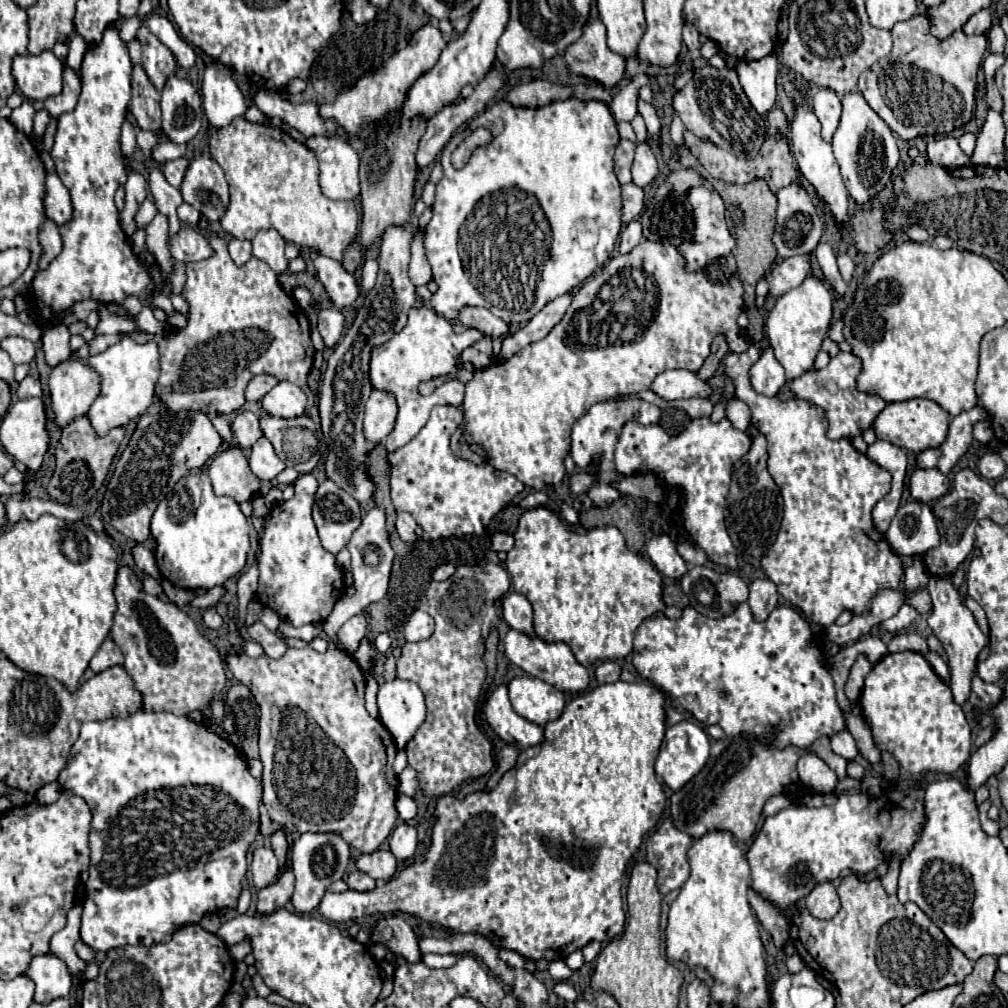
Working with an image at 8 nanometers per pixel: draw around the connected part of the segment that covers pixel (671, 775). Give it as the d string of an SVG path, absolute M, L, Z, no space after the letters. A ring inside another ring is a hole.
M681 721L681 723L669 727L665 733L659 757L655 761L657 777L663 779L663 783L673 791L681 789L691 777L695 777L695 773L699 773L699 769L703 769L703 765L707 763L707 757L709 757L709 747L711 747L709 735L705 733L705 729L699 723Z

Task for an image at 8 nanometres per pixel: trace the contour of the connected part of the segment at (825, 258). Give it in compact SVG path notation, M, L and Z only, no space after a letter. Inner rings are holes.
M821 243L821 245L815 249L815 257L817 257L817 261L819 261L819 265L821 265L827 281L833 285L835 293L837 293L839 297L843 297L845 291L847 291L847 283L845 283L845 281L841 279L841 275L839 275L837 261L835 261L835 253L833 253L831 245Z

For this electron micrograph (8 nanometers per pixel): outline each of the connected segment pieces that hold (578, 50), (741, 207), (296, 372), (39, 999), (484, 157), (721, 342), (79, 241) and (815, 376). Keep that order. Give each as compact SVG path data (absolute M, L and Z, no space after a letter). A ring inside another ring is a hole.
M599 19L583 27L583 35L565 51L569 69L581 77L601 83L605 89L615 87L625 73L625 57L609 51L605 27Z
M709 179L709 183L723 197L731 233L735 233L735 237L737 237L733 257L737 263L737 275L743 279L743 287L745 287L743 297L745 297L747 309L749 309L749 319L751 319L749 327L747 327L747 337L751 343L759 343L765 337L765 329L763 329L763 317L757 313L757 307L755 307L755 285L757 285L757 279L761 279L765 275L765 271L769 271L777 259L775 245L771 241L771 233L775 233L777 197L767 187L765 179L755 179L747 185L727 185L725 181L717 181L717 179Z
M217 235L209 237L209 245L213 249L213 255L209 259L185 263L187 281L181 297L189 305L187 325L183 329L165 331L161 335L153 335L141 329L127 333L127 337L131 337L133 341L155 341L159 345L161 375L155 385L155 395L159 397L161 405L173 413L201 411L207 415L231 415L245 405L245 387L251 377L273 371L279 381L289 381L293 385L305 387L307 375L313 367L315 349L311 343L309 319L303 309L295 305L295 299L281 289L273 269L255 257L251 257L247 265L235 265L227 253L227 241Z
M51 953L33 957L25 975L35 983L35 1003L47 1005L47 1001L55 1001L55 997L69 995L71 975L65 963Z
M567 97L563 101L553 101L551 105L537 107L537 109L521 109L521 107L509 105L507 101L497 101L495 105L491 105L483 113L479 113L477 117L473 117L469 123L465 123L459 131L455 131L451 141L445 145L445 149L441 153L443 179L437 183L433 217L425 229L427 261L433 269L433 281L439 285L439 289L431 297L429 305L449 321L457 319L457 313L461 307L479 305L479 307L489 309L495 317L507 321L507 325L511 325L515 329L519 325L525 325L535 313L539 313L555 297L571 293L577 287L581 287L581 283L589 275L593 275L595 269L601 267L609 259L609 255L615 249L615 241L619 237L619 231L621 231L621 221L619 221L619 205L621 205L619 189L621 189L621 185L613 173L613 153L615 153L617 145L619 145L619 133L617 133L615 119L609 111L609 105L603 105L603 101L595 101L595 99L587 101L587 99L579 99L579 97ZM477 127L487 127L493 133L493 141L487 147L475 149L471 159L467 161L467 165L463 169L453 169L453 165L451 165L453 149L465 137L469 137Z
M717 335L717 337L713 339L711 353L709 353L707 361L705 361L705 363L703 363L703 367L697 371L697 377L699 377L699 379L703 379L703 381L707 381L707 379L715 373L715 369L721 365L721 361L723 361L723 357L725 357L727 353L729 353L727 341L725 341L721 335Z
M119 21L105 29L103 39L99 43L87 47L79 73L81 73L81 85L83 85L79 101L73 111L59 117L55 145L51 149L57 175L61 177L63 185L71 195L73 219L59 225L63 251L49 263L45 271L39 271L35 275L35 281L31 287L31 299L37 307L37 318L40 321L57 320L58 313L83 299L95 299L103 303L121 303L125 295L143 295L145 305L153 307L151 305L153 293L163 291L163 285L151 285L151 273L157 267L153 269L145 267L131 251L131 245L127 243L129 239L119 225L119 209L113 203L113 195L117 187L127 181L127 171L119 151L119 135L121 135L121 125L125 121L125 109L131 99L131 59L129 59L127 43L119 37Z
M839 353L835 357L831 357L829 365L825 369L819 371L811 371L805 373L805 377L793 379L789 383L791 391L799 397L799 399L807 399L815 405L819 405L821 409L825 409L827 419L829 419L829 439L853 439L857 435L861 435L863 429L871 427L875 417L879 415L879 411L887 405L881 397L875 397L873 393L863 393L857 389L857 377L861 373L861 365L859 365L859 357L855 357L853 353Z

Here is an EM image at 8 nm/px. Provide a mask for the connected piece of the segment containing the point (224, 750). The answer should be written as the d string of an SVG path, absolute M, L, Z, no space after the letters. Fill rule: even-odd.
M137 711L125 719L105 719L105 721L89 721L81 725L79 739L73 743L67 767L59 773L59 785L63 789L71 789L77 797L81 797L91 809L91 831L89 831L89 849L91 849L91 865L89 879L85 883L85 901L81 913L81 941L89 945L95 953L107 953L109 949L125 947L125 945L143 945L151 947L163 941L169 941L173 933L185 923L199 923L203 915L217 913L225 907L235 907L241 883L247 873L247 851L255 841L259 831L259 801L263 793L263 785L255 781L247 769L247 761L239 755L239 751L217 737L213 731L197 725L189 717L179 717L173 713L145 713Z

